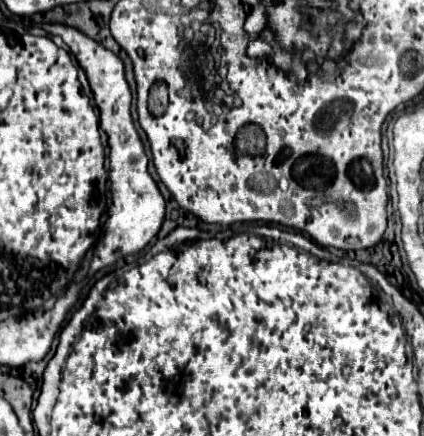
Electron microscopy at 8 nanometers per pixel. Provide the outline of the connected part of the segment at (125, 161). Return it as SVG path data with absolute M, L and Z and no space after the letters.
M60 26L60 28L62 28L60 32L64 32L64 34L58 34L58 30L56 30L56 36L62 36L66 40L70 54L76 58L78 66L84 70L84 74L90 82L90 88L94 94L94 104L100 110L100 128L108 134L108 146L110 146L108 180L110 180L112 202L110 202L110 206L106 210L106 218L102 222L104 236L96 244L94 258L90 262L88 274L92 277L100 268L110 266L128 254L140 252L158 234L162 220L164 220L164 198L162 198L156 182L148 174L148 158L144 152L144 144L142 144L142 140L134 128L132 116L130 116L132 92L124 78L122 60L114 52L106 50L92 38L78 32L76 28L70 28L70 26Z

